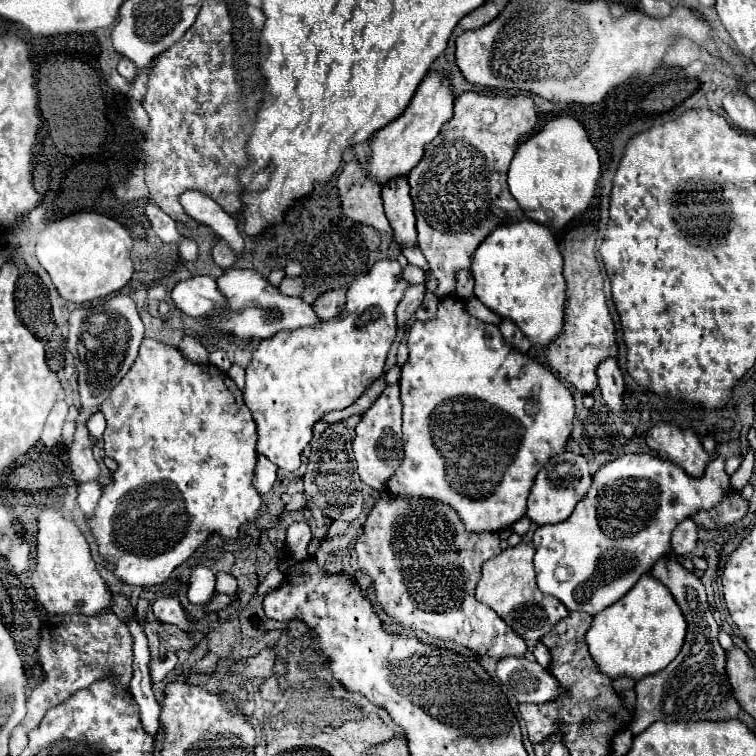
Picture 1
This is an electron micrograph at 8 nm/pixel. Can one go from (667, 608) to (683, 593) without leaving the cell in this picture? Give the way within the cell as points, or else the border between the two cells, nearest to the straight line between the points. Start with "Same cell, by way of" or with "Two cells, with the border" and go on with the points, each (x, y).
Two cells, with the border (670, 663), (678, 656), (682, 649), (687, 630), (686, 619), (668, 588), (659, 580), (656, 580), (650, 573)

